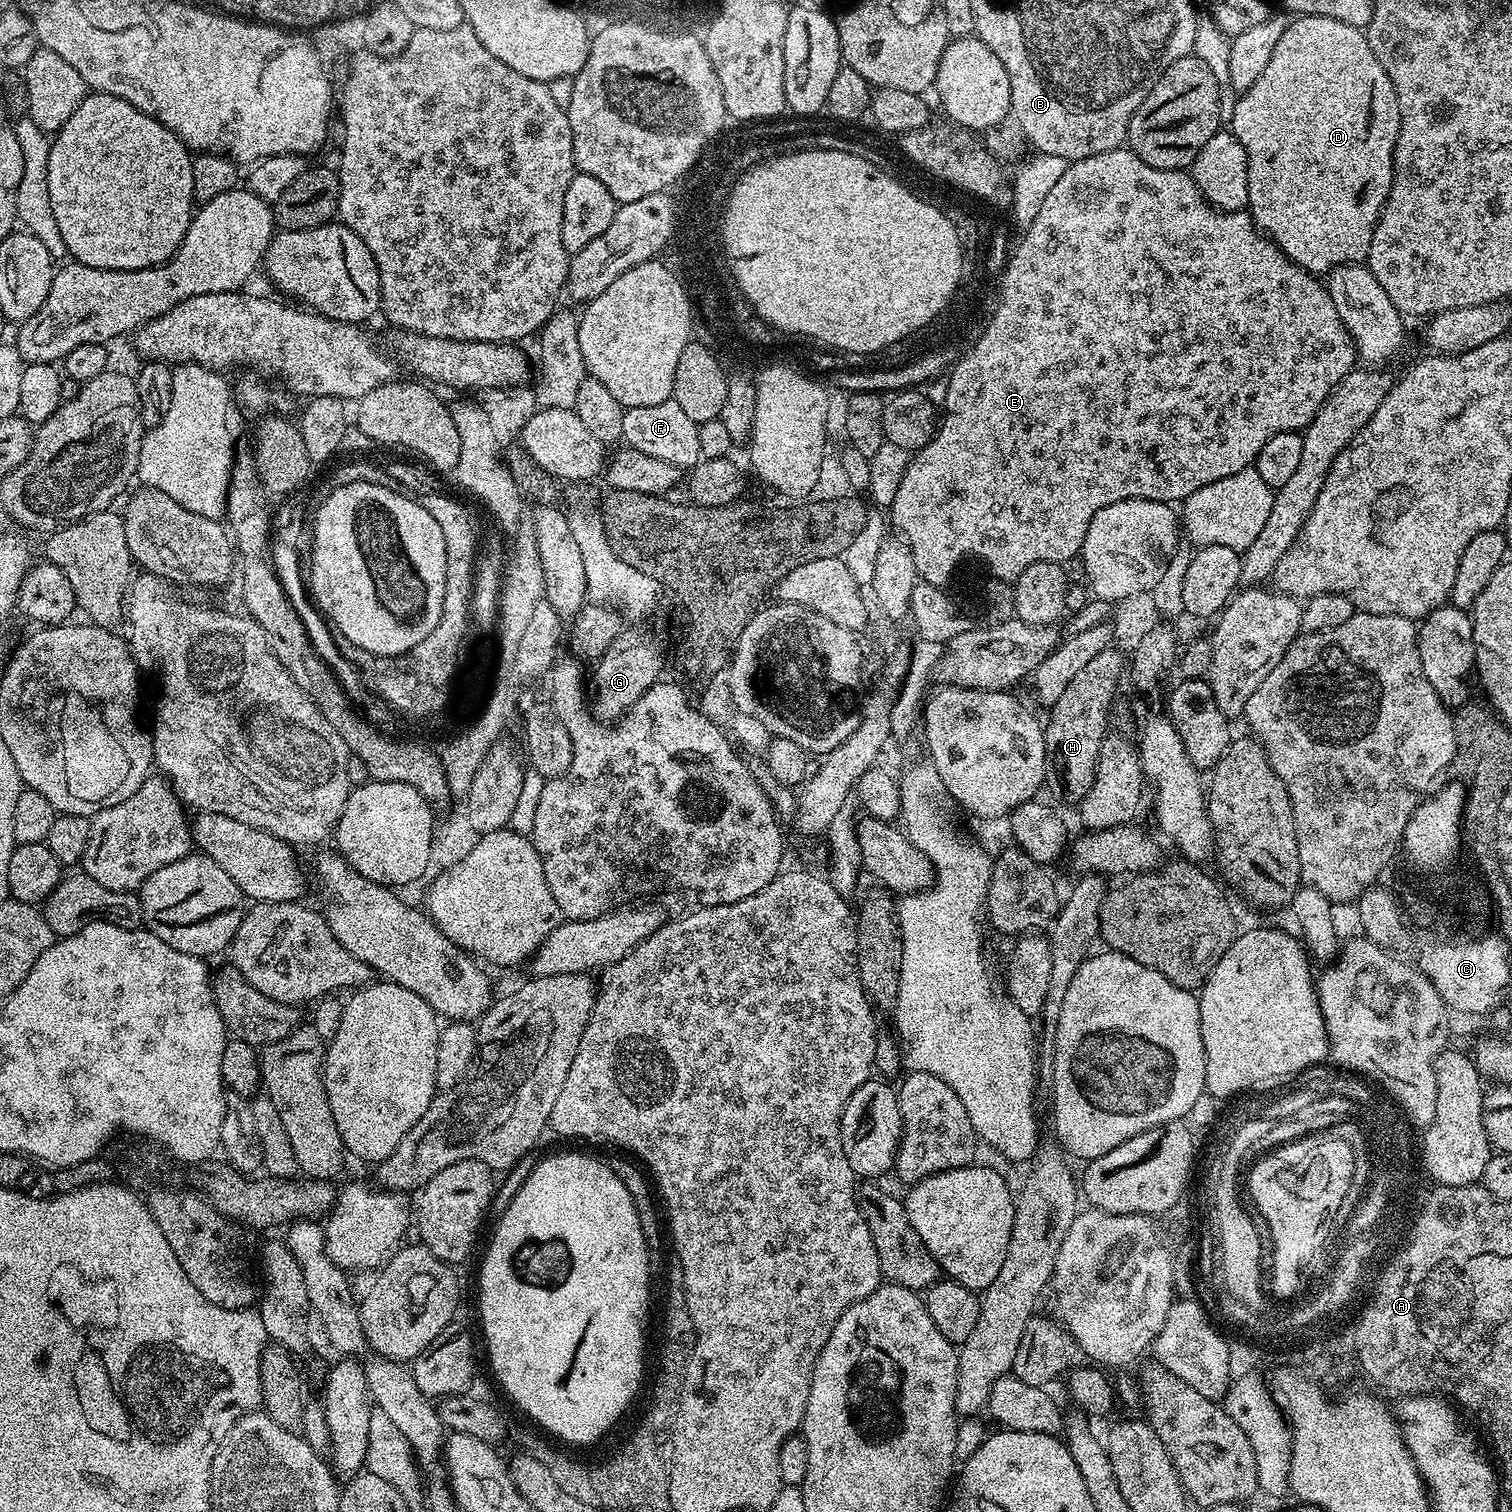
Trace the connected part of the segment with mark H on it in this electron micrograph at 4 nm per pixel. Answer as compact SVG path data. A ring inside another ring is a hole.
M1116 646L1108 647L1093 659L1073 679L1069 686L1058 697L1058 702L1047 709L1048 724L1043 725L1044 745L1046 746L1046 766L1044 767L1044 784L1046 792L1053 796L1053 801L1061 800L1064 804L1079 805L1082 798L1094 786L1094 774L1098 766L1098 758L1102 750L1102 742L1109 735L1108 711L1116 700L1116 691L1120 688L1120 675L1126 672L1126 656L1116 649Z

